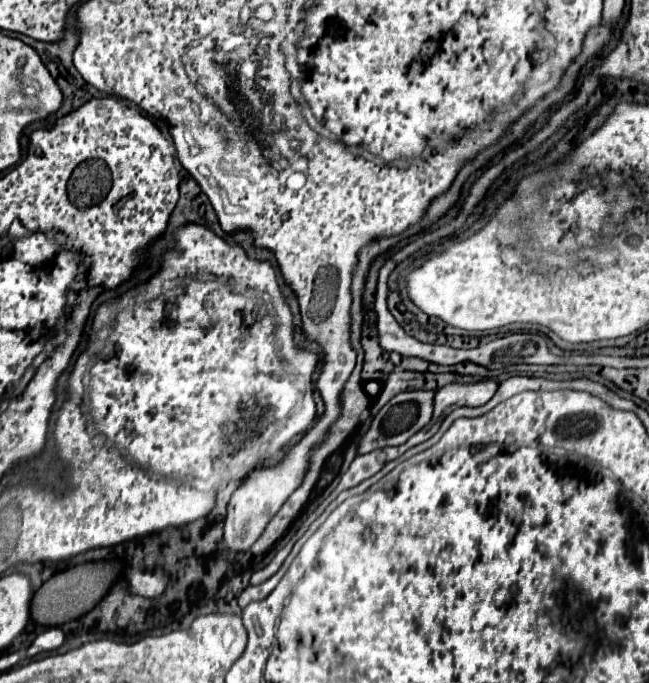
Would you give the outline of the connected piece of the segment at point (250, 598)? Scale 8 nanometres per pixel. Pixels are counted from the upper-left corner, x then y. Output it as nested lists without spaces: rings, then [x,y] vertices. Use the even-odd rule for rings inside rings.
[[[292,548],[292,552],[290,552],[290,556],[286,558],[286,562],[282,564],[282,568],[272,576],[272,578],[268,578],[266,582],[262,582],[262,584],[258,584],[258,586],[248,586],[242,594],[240,594],[240,598],[238,598],[238,604],[240,604],[240,608],[246,608],[246,604],[250,604],[250,602],[254,602],[254,600],[262,600],[262,598],[266,598],[274,588],[276,588],[276,584],[280,582],[280,578],[284,576],[284,572],[288,570],[288,564],[292,562],[292,558],[298,554],[298,550],[300,548]]]

